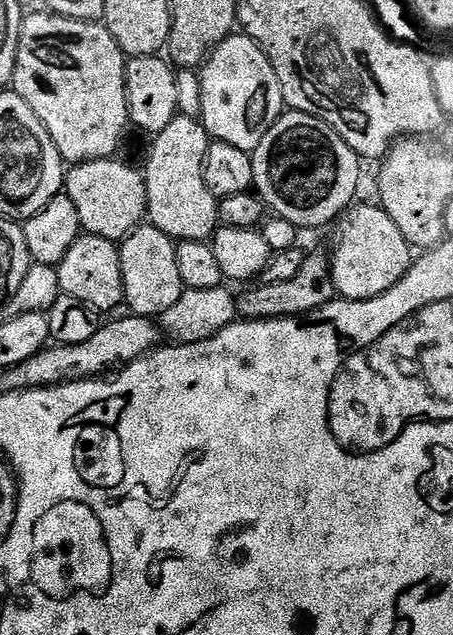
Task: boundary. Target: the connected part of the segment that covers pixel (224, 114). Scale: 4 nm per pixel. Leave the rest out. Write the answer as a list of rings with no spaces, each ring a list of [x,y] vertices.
[[[232,33],[222,39],[207,56],[199,71],[201,81],[201,122],[212,140],[228,143],[245,152],[252,152],[261,145],[261,137],[269,133],[269,129],[284,114],[285,104],[281,85],[277,81],[277,73],[273,73],[273,65],[269,57],[257,46],[248,35]]]

